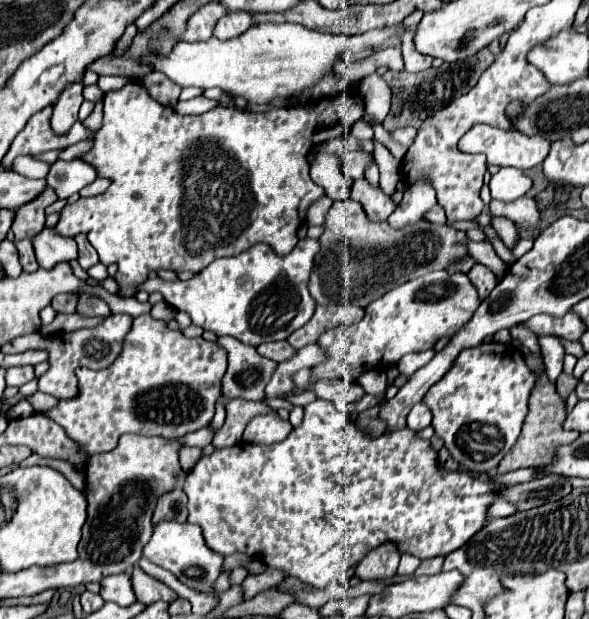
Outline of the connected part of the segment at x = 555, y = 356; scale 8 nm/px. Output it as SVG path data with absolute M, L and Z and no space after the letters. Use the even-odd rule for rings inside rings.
M541 335L539 343L541 343L541 351L543 351L543 361L547 367L547 379L551 383L555 383L557 377L563 373L565 349L555 335Z

